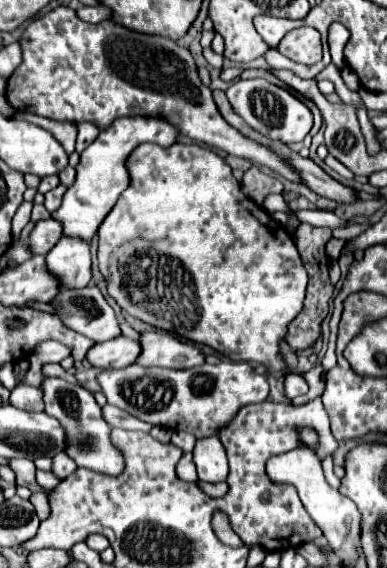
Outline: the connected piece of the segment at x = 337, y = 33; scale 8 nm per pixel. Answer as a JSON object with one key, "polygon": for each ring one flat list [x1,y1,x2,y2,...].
{"polygon":[[334,23,330,27,330,31,328,31,328,45,330,45,330,53,332,53,332,63,338,69,342,69,346,65,342,51,344,51,348,39,350,39,350,33,348,33,348,29,342,23]]}

